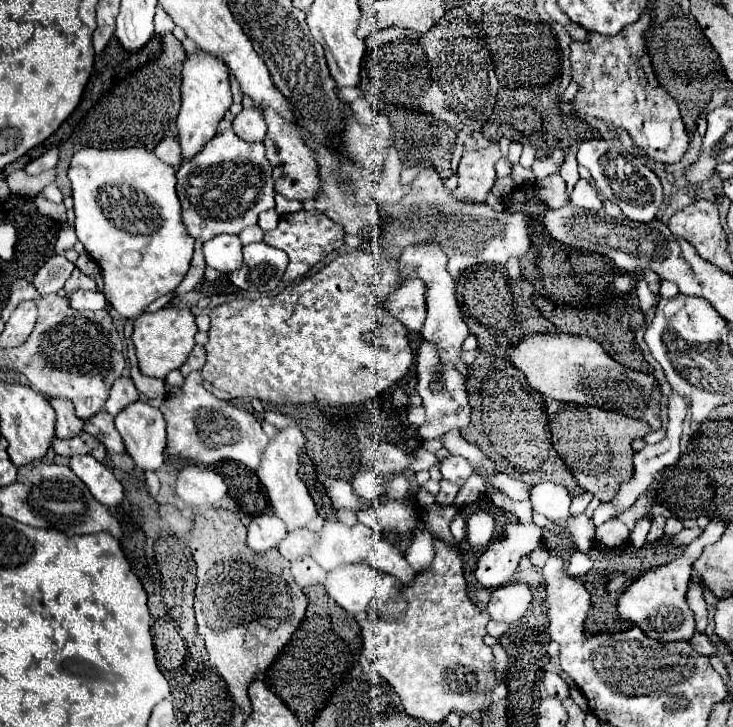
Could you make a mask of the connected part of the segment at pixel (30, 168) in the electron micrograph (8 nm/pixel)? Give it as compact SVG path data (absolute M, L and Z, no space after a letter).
M51 148L51 150L49 150L49 152L45 152L41 158L33 160L31 164L27 164L27 166L25 166L25 172L27 172L27 174L31 174L31 176L41 174L41 172L45 172L45 170L55 168L57 160L59 160L59 150L57 150L57 148Z

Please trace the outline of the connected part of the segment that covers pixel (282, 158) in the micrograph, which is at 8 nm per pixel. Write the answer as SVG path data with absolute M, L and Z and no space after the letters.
M261 110L265 122L267 122L267 134L265 134L265 148L267 158L273 166L273 180L275 180L275 192L291 198L291 200L307 200L313 198L319 192L321 180L317 178L317 162L313 160L313 154L305 140L301 138L299 130L295 126L289 126L275 110Z

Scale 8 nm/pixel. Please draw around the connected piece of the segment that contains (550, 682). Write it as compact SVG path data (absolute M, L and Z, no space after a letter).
M545 672L545 674L543 674L543 680L545 680L547 686L549 686L549 696L553 696L553 698L557 698L557 700L569 698L569 688L565 688L565 682L563 682L557 674Z

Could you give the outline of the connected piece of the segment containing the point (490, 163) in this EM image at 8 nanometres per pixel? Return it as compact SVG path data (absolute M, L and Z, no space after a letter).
M491 142L483 150L463 152L457 168L458 187L451 193L460 200L483 202L495 182L495 162L499 158L497 142Z

